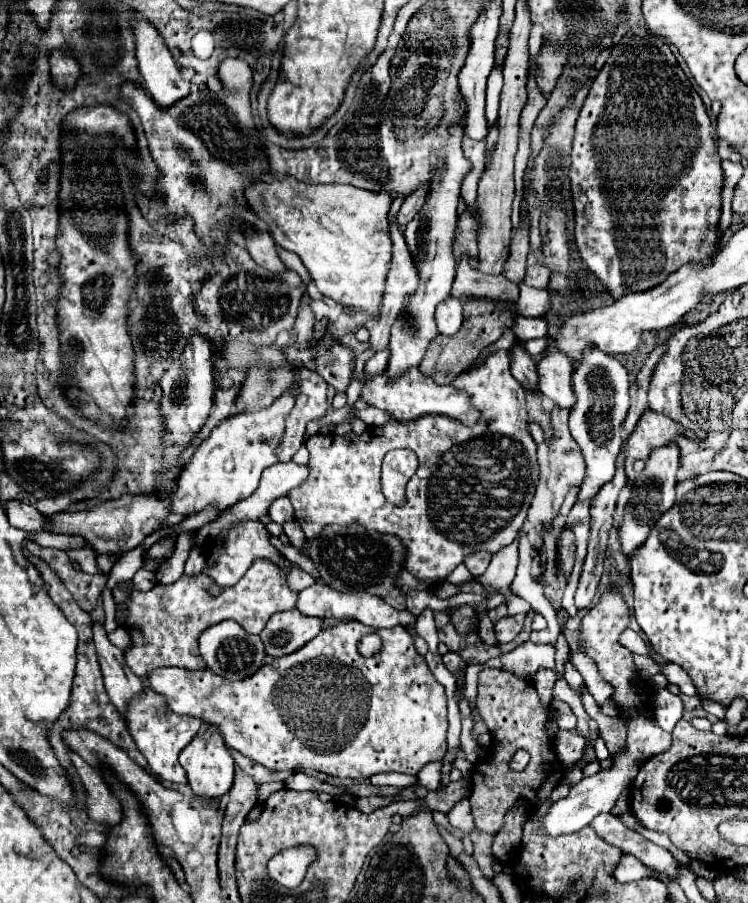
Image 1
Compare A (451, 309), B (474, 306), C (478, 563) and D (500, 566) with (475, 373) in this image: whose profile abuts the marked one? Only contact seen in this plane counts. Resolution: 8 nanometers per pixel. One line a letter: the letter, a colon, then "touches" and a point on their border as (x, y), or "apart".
A: apart
B: touches (461, 372)
C: touches (474, 553)
D: touches (505, 545)

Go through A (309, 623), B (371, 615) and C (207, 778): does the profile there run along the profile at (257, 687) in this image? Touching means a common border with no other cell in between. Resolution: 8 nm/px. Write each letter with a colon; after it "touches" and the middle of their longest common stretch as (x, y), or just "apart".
A: touches (296, 649)
B: touches (374, 627)
C: touches (220, 732)

